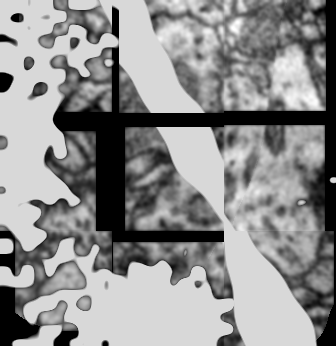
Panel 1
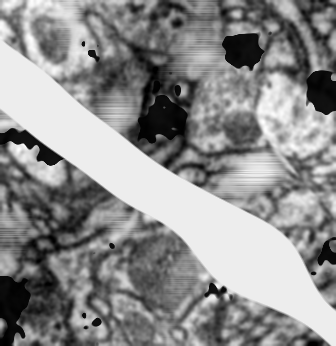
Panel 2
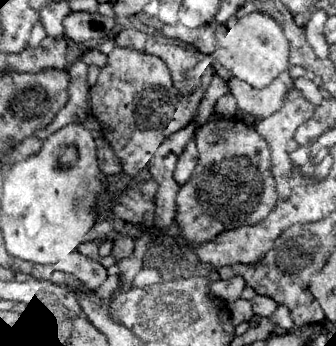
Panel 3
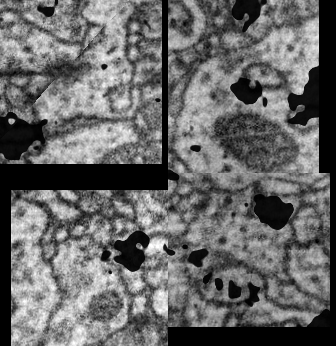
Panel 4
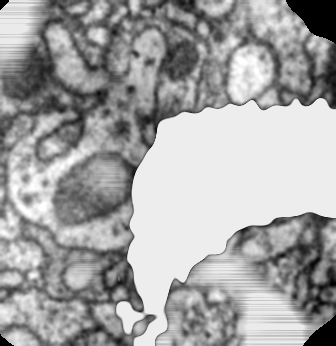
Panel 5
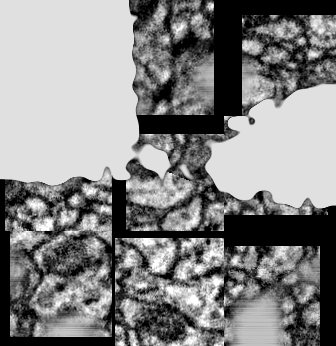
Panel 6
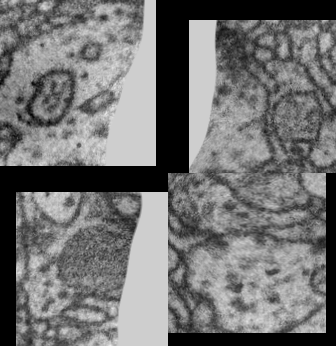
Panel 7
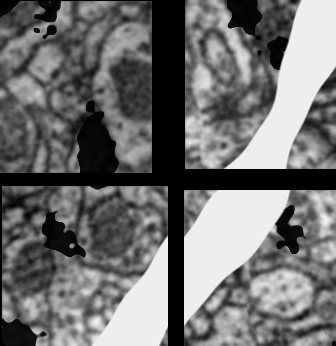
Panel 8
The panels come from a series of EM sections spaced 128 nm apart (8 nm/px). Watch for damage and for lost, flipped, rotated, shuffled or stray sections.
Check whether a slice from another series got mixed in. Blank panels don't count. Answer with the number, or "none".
none

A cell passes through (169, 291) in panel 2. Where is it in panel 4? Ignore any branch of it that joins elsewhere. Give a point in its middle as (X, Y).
(10, 45)

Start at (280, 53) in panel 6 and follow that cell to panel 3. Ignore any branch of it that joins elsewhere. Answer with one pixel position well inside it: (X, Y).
(135, 40)

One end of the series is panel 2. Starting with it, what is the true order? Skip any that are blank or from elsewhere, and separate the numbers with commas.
2, 3, 8, 6, 5, 4, 1, 7

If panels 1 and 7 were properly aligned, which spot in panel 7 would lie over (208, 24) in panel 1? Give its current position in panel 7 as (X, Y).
(21, 270)

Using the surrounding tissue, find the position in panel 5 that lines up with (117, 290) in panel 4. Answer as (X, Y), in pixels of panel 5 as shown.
(178, 29)

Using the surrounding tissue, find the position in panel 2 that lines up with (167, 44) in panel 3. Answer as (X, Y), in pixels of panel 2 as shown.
(295, 45)

